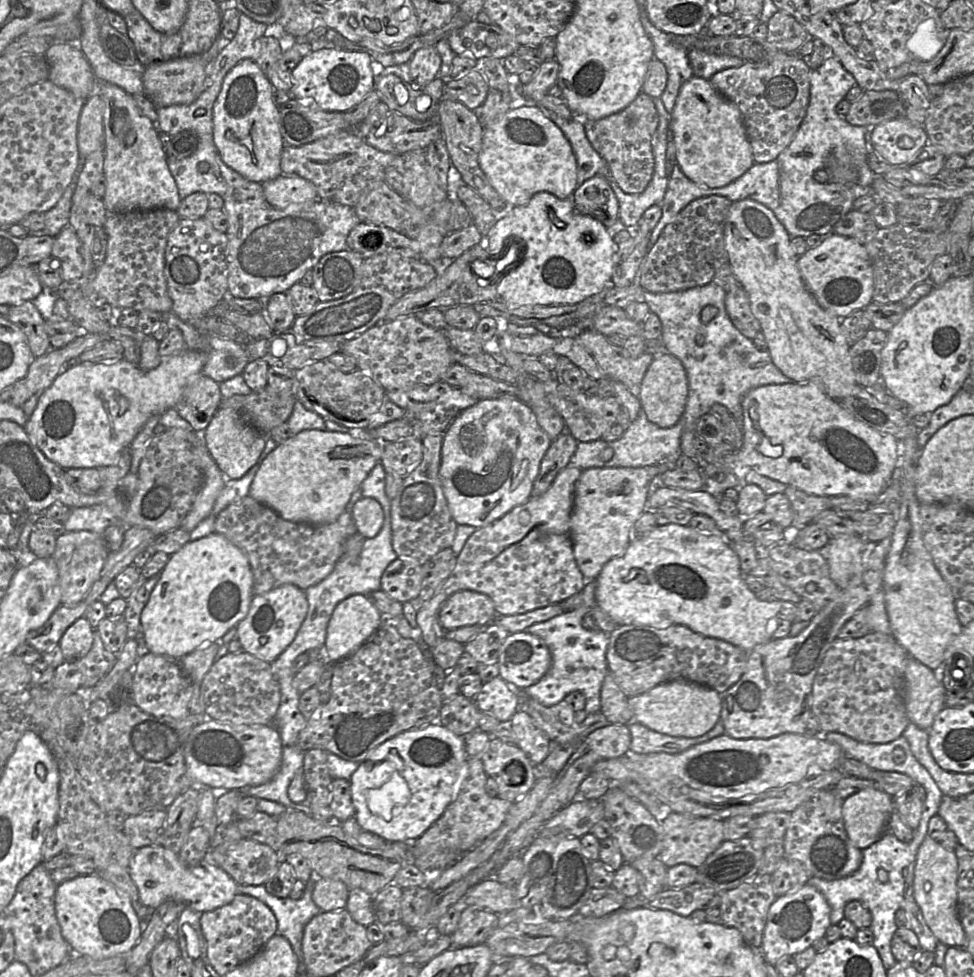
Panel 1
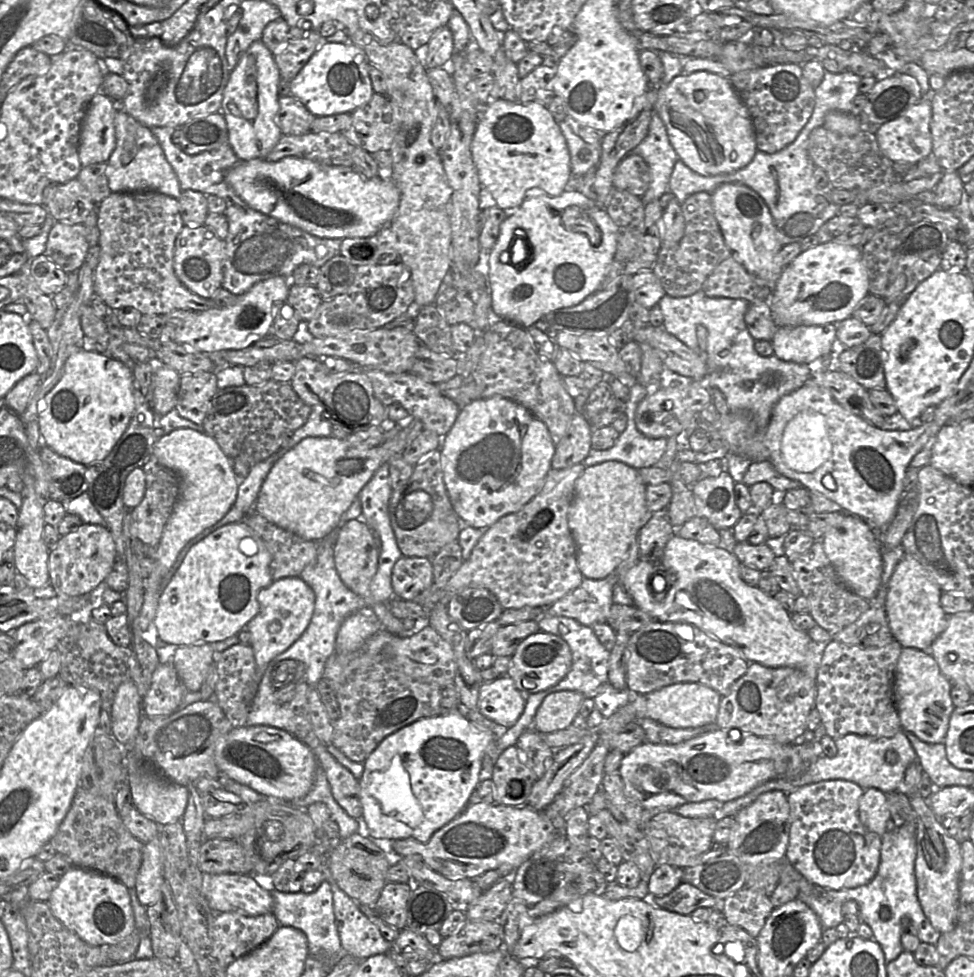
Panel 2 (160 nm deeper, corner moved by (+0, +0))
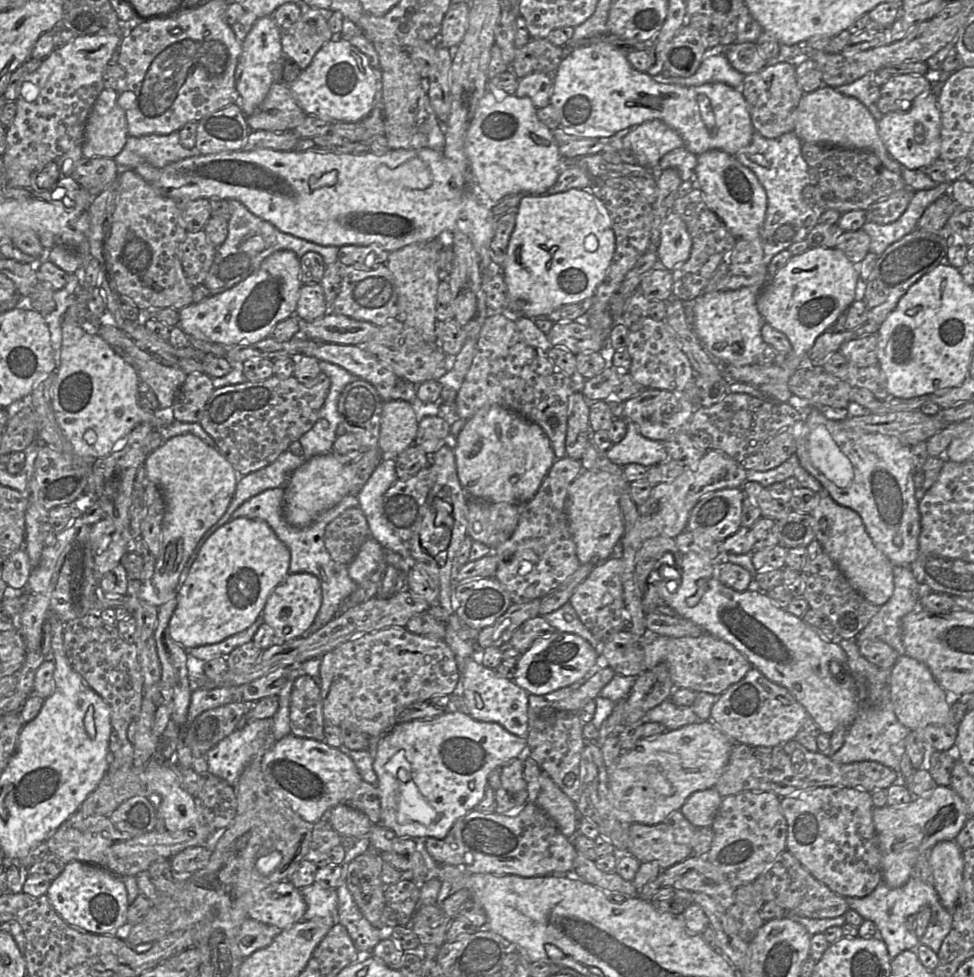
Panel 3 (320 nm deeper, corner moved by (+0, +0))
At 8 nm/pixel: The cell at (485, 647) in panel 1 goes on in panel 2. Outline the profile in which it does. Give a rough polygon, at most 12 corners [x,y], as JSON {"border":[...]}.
{"border":[[533,619],[502,626],[490,653],[512,657],[524,639],[539,631]]}

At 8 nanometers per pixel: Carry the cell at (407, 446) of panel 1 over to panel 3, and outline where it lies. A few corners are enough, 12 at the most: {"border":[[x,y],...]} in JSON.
{"border":[[427,414],[414,444],[429,456],[452,441],[449,419]]}

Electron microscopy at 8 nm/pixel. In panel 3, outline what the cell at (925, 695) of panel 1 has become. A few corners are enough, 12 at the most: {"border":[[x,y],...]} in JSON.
{"border":[[905,654],[890,670],[898,720],[937,751],[955,745],[955,701]]}

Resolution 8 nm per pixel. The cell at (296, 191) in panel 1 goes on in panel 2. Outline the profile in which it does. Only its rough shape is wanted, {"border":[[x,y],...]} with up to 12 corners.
{"border":[[299,157],[238,161],[251,208],[313,236],[389,226],[389,178]]}

